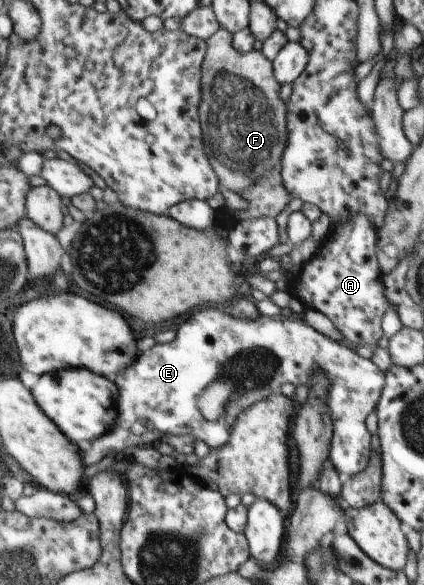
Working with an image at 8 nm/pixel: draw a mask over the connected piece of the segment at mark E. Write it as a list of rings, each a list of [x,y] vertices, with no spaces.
[[[214,305],[192,313],[176,331],[173,341],[156,344],[152,349],[136,355],[136,360],[130,367],[116,373],[116,421],[112,421],[112,427],[104,435],[83,446],[80,451],[82,465],[88,467],[99,463],[107,455],[114,455],[113,450],[157,445],[162,435],[192,435],[196,440],[204,441],[211,449],[221,447],[228,441],[232,421],[236,421],[242,409],[266,399],[270,393],[281,393],[280,387],[284,383],[294,386],[312,385],[318,371],[324,373],[330,381],[328,398],[325,399],[332,421],[332,442],[328,459],[342,482],[346,481],[368,468],[372,436],[366,429],[366,419],[378,404],[386,383],[385,372],[371,359],[360,357],[350,346],[321,335],[300,319],[294,321],[261,314],[256,319],[237,319],[224,313],[221,308],[216,309]]]

